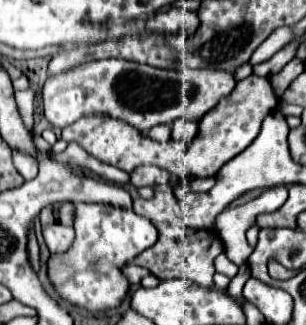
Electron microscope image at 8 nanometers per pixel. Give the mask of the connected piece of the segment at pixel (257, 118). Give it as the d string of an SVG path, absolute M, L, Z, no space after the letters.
M246 77L236 85L236 91L228 95L228 99L220 99L216 109L208 111L204 119L200 119L198 135L186 146L180 141L170 139L166 143L158 143L128 127L122 119L108 119L108 115L88 115L72 123L62 131L66 143L80 143L84 151L96 155L96 159L104 163L112 163L128 173L138 165L154 165L168 170L178 180L191 177L214 177L224 163L242 153L260 133L262 119L274 111L278 105L278 97L274 95L270 81L266 77Z

